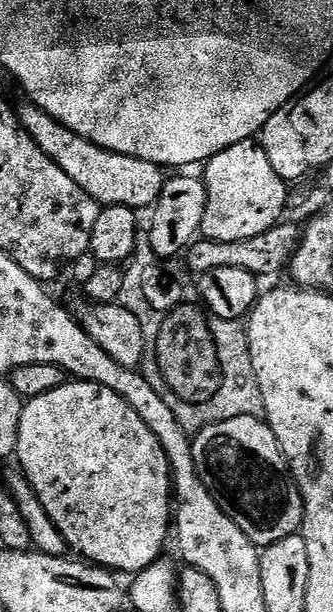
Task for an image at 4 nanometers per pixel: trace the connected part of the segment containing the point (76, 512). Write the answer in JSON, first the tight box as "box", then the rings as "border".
{"box":[16,380,171,572],"border":[[[80,380],[66,381],[65,385],[55,388],[38,398],[30,398],[21,407],[21,419],[19,420],[19,436],[17,437],[16,461],[21,461],[20,473],[24,474],[29,481],[30,487],[36,492],[37,499],[43,504],[47,516],[59,528],[59,532],[65,537],[66,543],[78,550],[82,559],[96,564],[110,571],[129,570],[136,572],[145,570],[148,566],[158,561],[161,549],[165,546],[165,541],[171,538],[171,471],[169,461],[151,428],[139,420],[139,412],[123,400],[111,388],[103,388],[94,382],[82,382]]]}

